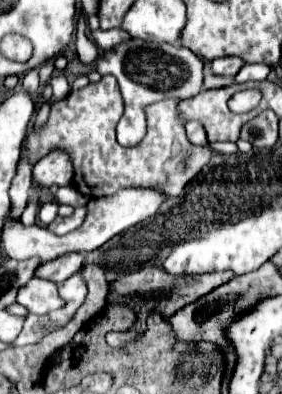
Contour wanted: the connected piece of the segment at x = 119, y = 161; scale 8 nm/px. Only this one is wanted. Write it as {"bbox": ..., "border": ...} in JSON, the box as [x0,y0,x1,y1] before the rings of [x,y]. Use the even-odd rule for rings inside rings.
{"bbox":[27,77,213,199],"border":[[[103,77],[99,83],[89,83],[79,91],[71,91],[67,99],[51,103],[51,115],[45,127],[27,135],[27,149],[33,161],[39,161],[53,149],[71,153],[75,165],[75,181],[79,193],[85,197],[107,197],[127,187],[155,189],[167,199],[179,197],[187,183],[211,161],[213,149],[207,145],[193,145],[187,139],[185,123],[179,119],[179,99],[163,99],[145,109],[147,135],[137,147],[121,147],[115,139],[115,127],[123,115],[123,99],[115,77]]]}

